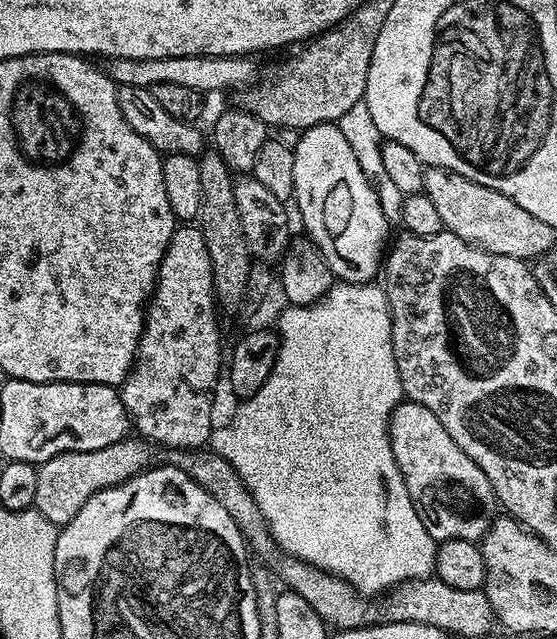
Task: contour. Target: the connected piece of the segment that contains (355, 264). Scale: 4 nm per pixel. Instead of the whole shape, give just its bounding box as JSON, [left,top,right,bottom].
[293,124,389,285]

